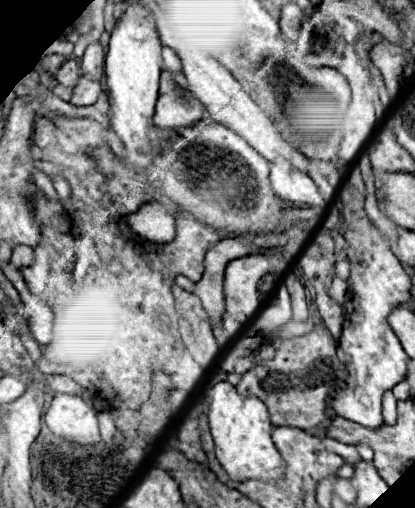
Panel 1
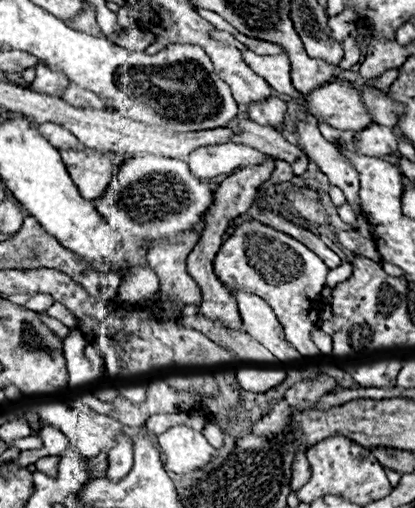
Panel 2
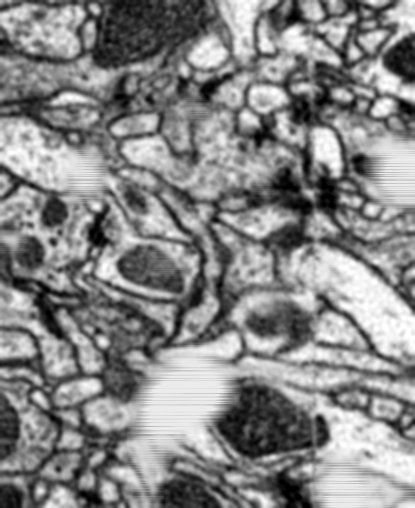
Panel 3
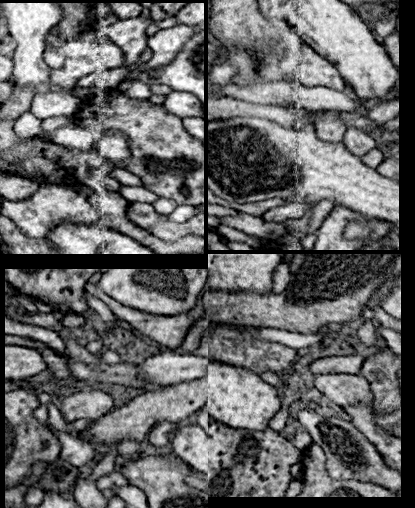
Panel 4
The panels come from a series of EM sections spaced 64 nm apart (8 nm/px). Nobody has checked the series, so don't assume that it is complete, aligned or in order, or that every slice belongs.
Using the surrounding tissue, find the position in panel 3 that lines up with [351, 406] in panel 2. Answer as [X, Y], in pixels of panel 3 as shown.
[39, 94]

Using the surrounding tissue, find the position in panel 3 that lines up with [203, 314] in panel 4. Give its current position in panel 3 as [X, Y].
[202, 307]

